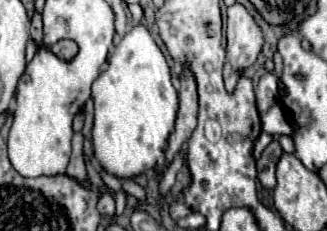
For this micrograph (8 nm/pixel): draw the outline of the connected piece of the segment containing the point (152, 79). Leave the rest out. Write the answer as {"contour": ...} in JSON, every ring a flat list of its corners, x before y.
{"contour":[[136,25,122,37,106,71,92,85,92,99,92,145,102,167,118,179,154,169,164,157,164,145,174,129,178,93,170,81,168,63,144,25]]}

